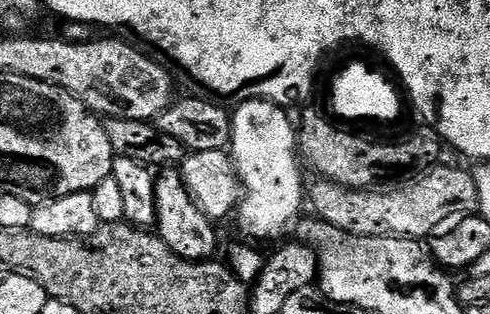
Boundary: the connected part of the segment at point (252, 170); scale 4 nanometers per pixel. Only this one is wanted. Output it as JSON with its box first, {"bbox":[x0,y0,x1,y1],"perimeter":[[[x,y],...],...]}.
{"bbox":[229,100,305,241],"perimeter":[[[246,100],[231,117],[229,155],[239,173],[245,195],[237,209],[239,228],[252,241],[279,236],[305,208],[305,184],[299,173],[301,156],[297,151],[297,128],[287,117],[286,107],[268,100]]]}

